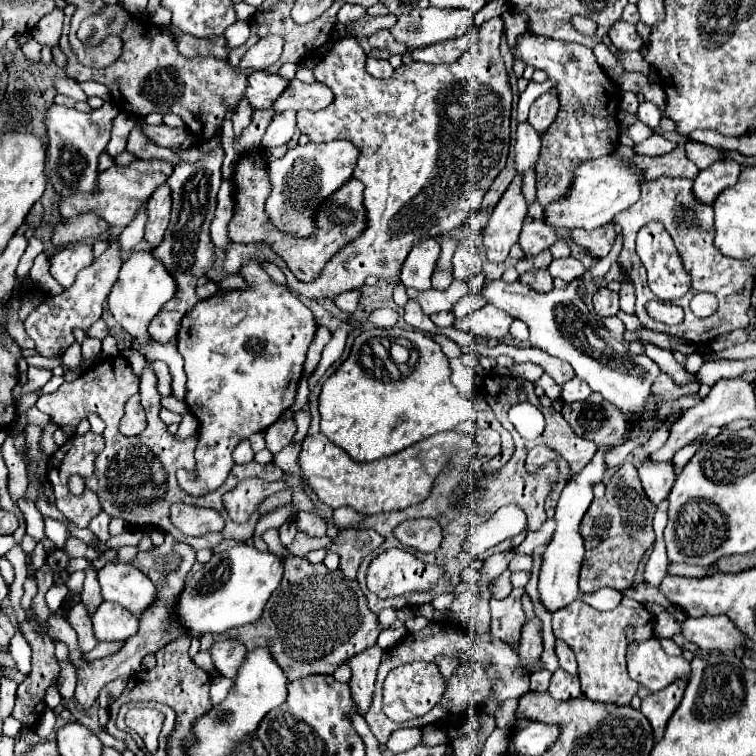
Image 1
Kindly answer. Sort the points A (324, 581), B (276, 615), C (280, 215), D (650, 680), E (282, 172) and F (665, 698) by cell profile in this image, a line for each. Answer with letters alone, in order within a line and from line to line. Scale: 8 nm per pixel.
A B
C E
D
F

